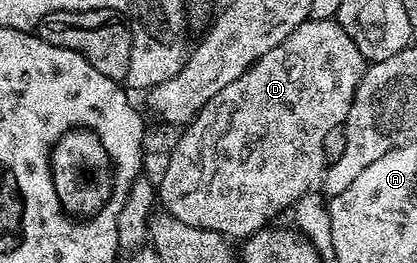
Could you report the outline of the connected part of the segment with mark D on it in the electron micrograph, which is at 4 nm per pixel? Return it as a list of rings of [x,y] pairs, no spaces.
[[[309,18],[305,23],[301,23],[286,40],[276,45],[276,49],[268,49],[268,53],[264,53],[264,57],[257,59],[250,70],[236,77],[232,85],[224,85],[224,89],[220,89],[220,93],[216,93],[216,97],[212,97],[208,105],[204,105],[204,109],[200,109],[200,113],[185,124],[183,131],[186,132],[179,137],[178,144],[175,145],[174,152],[171,153],[170,160],[167,161],[166,168],[162,171],[162,180],[157,180],[156,183],[156,199],[161,210],[176,217],[177,221],[184,221],[186,225],[214,230],[234,241],[236,239],[245,241],[262,228],[271,226],[277,220],[274,218],[281,211],[289,212],[298,202],[298,198],[307,194],[313,188],[310,187],[313,183],[315,186],[321,180],[328,166],[324,153],[324,137],[331,129],[342,127],[345,124],[350,102],[354,100],[354,94],[364,77],[367,66],[367,59],[360,53],[360,49],[356,49],[356,41],[352,41],[352,37],[348,37],[348,33],[344,33],[344,29],[334,19]]]

